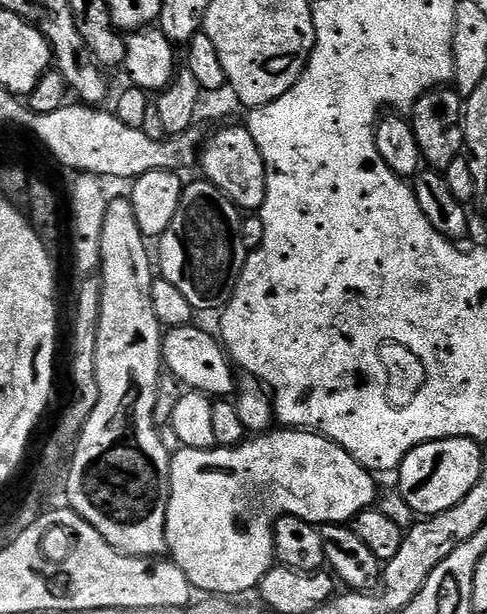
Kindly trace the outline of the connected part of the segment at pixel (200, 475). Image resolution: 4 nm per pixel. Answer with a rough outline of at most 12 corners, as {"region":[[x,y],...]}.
{"region":[[277,427],[169,462],[168,556],[205,595],[256,590],[273,525],[352,522],[374,474]]}

